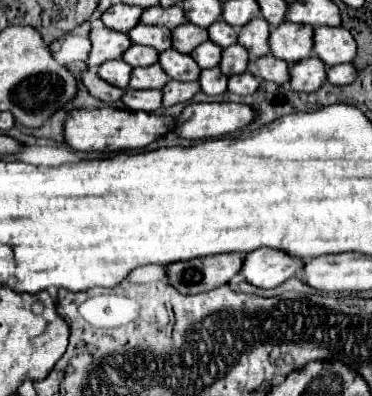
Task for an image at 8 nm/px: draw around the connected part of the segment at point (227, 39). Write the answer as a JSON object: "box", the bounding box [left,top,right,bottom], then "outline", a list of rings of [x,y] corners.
{"box":[208,20,238,48],"outline":[[[216,20],[216,22],[210,24],[210,28],[208,28],[208,40],[212,40],[214,44],[218,44],[220,48],[232,46],[232,44],[236,42],[236,38],[238,38],[236,30],[234,30],[230,24],[226,24],[224,20]]]}

